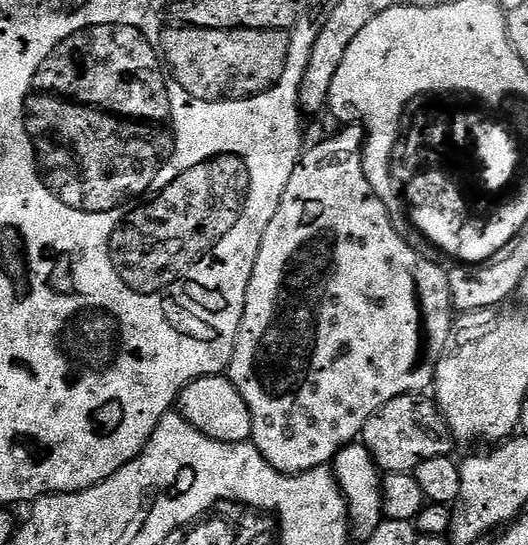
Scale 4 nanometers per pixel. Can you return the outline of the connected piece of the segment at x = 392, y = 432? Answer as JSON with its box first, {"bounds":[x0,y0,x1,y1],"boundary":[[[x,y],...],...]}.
{"bounds":[360,393,455,474],"boundary":[[[415,393],[399,395],[391,399],[391,403],[383,403],[383,407],[367,419],[360,440],[382,474],[413,473],[419,463],[448,457],[455,448],[453,432],[447,427],[447,419],[443,419],[436,401],[432,396]]]}

